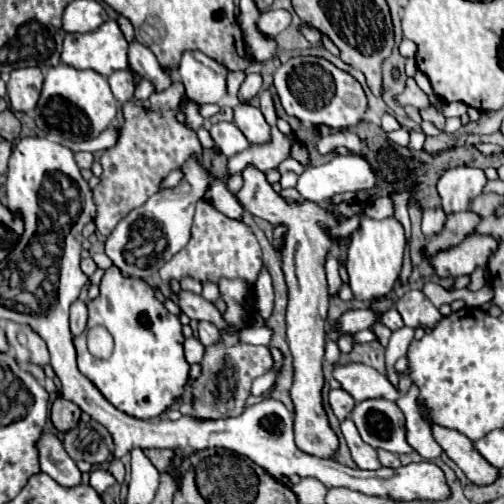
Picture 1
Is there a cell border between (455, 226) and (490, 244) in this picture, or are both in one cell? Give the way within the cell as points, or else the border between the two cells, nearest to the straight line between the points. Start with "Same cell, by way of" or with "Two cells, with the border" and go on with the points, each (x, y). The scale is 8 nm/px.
Two cells, with the border (429, 259), (440, 251), (445, 251), (459, 245), (470, 233), (475, 232)

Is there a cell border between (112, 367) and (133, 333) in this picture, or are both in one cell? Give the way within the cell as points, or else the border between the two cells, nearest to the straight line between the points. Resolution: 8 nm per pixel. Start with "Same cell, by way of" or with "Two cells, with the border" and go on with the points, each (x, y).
Same cell, by way of (119, 347)

